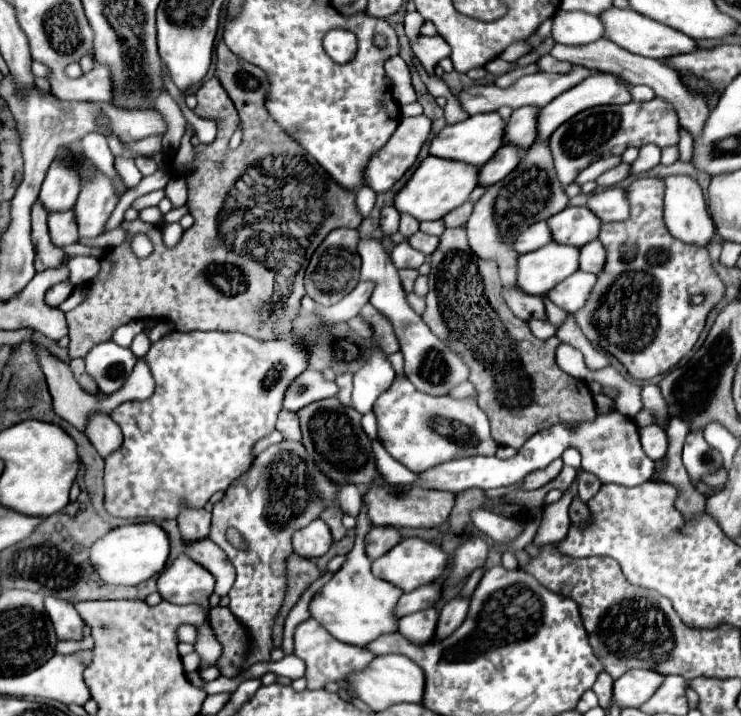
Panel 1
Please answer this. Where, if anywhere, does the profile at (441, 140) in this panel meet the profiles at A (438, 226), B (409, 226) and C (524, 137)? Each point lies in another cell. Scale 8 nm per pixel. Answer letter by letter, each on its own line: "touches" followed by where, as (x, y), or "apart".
A: apart
B: apart
C: touches (505, 132)

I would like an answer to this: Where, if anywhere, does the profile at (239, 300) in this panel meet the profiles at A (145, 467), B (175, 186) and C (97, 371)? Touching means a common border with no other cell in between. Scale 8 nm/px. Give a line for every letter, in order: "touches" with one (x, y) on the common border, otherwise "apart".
A: touches (228, 331)
B: touches (186, 186)
C: touches (96, 345)

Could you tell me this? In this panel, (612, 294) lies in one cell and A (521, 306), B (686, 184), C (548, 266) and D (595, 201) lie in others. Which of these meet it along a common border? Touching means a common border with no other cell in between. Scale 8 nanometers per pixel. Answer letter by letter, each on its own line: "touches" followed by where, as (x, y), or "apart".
A: apart
B: touches (666, 225)
C: apart
D: touches (629, 209)

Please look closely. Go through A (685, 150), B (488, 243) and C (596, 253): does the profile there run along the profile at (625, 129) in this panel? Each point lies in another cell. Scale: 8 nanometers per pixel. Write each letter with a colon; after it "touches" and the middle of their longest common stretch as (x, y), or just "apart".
A: touches (679, 136)
B: touches (554, 165)
C: apart

